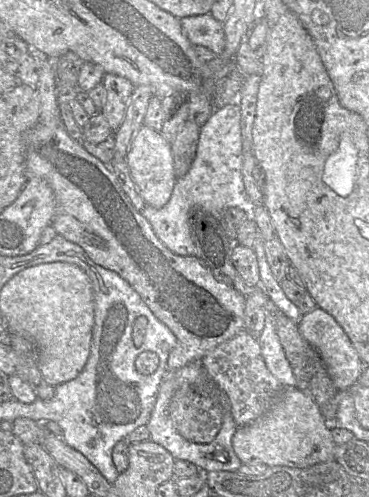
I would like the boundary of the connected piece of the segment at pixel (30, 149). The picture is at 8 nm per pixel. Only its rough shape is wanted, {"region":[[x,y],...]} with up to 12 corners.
{"region":[[38,122],[51,225],[177,338],[167,371],[245,330],[246,297],[170,251],[111,168]]}

